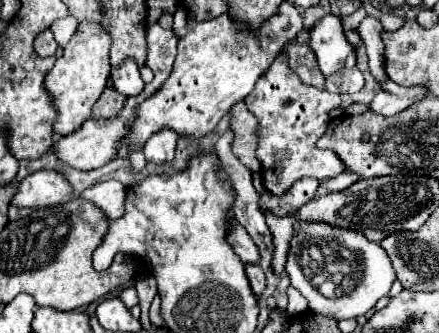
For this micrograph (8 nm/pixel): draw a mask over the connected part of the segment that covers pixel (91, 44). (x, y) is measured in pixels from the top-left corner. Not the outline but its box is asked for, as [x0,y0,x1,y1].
[43,21,109,135]

